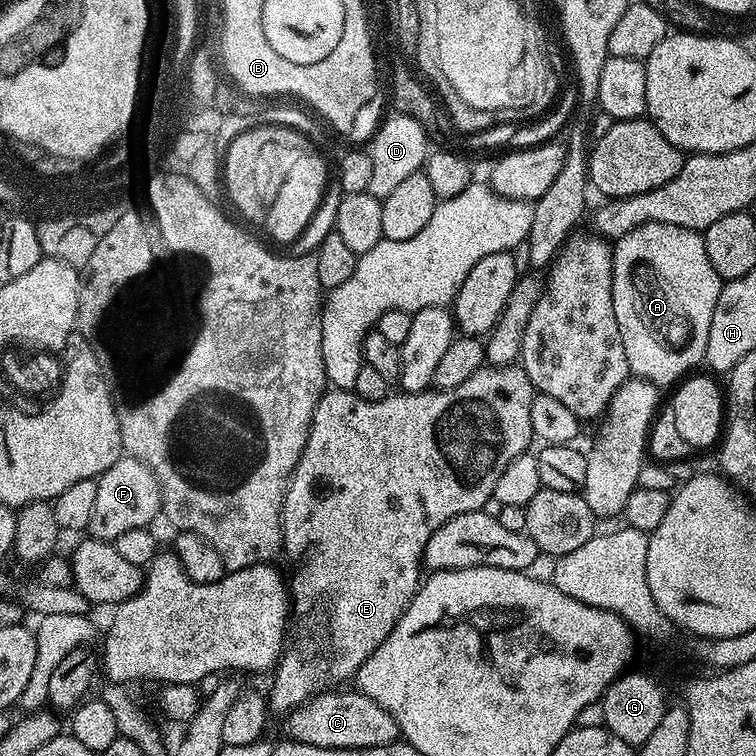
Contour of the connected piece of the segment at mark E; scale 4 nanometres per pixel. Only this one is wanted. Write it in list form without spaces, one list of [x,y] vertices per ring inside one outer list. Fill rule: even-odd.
[[[485,366],[478,369],[474,374],[470,374],[470,378],[466,378],[466,382],[462,382],[462,386],[454,386],[453,388],[446,388],[443,390],[425,390],[423,392],[404,392],[403,394],[389,394],[386,398],[382,398],[378,402],[370,402],[362,399],[361,396],[356,395],[352,390],[328,390],[324,393],[316,412],[313,414],[312,424],[308,428],[308,441],[302,450],[302,458],[298,462],[298,466],[292,472],[292,479],[288,481],[288,489],[284,495],[284,507],[280,510],[280,525],[284,531],[284,542],[282,545],[283,555],[289,556],[292,560],[301,560],[302,563],[297,566],[296,573],[293,574],[292,580],[290,576],[290,608],[293,613],[296,612],[300,616],[308,616],[316,608],[316,600],[321,600],[322,603],[328,604],[328,653],[323,656],[320,652],[315,652],[314,649],[298,645],[297,648],[292,646],[285,647],[284,654],[280,658],[280,663],[276,665],[274,671],[271,673],[272,689],[266,692],[266,703],[273,713],[281,712],[287,714],[292,709],[305,704],[307,700],[311,700],[313,696],[331,689],[339,680],[351,681],[356,675],[356,671],[362,666],[362,662],[366,662],[366,658],[370,658],[370,654],[374,654],[374,650],[378,650],[378,646],[382,646],[382,642],[390,634],[390,630],[398,622],[398,618],[406,610],[406,606],[410,606],[410,602],[414,598],[417,588],[422,583],[422,561],[424,558],[424,547],[426,542],[430,542],[430,538],[436,530],[446,522],[450,522],[450,518],[454,518],[458,514],[466,514],[467,512],[479,512],[484,503],[488,499],[495,497],[496,487],[498,486],[498,478],[502,478],[502,470],[506,470],[506,466],[510,466],[510,462],[514,462],[514,458],[525,455],[529,451],[528,443],[533,443],[534,437],[532,435],[532,427],[530,426],[530,402],[534,395],[534,389],[530,381],[528,381],[527,374],[524,373],[523,367],[520,366]]]

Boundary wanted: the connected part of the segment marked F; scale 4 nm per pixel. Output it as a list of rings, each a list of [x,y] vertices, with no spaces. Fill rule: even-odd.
[[[125,455],[110,470],[103,472],[96,480],[98,494],[94,497],[94,515],[86,529],[87,535],[94,540],[114,542],[118,534],[126,534],[126,530],[149,527],[155,516],[161,515],[160,487],[154,474],[142,461]]]

